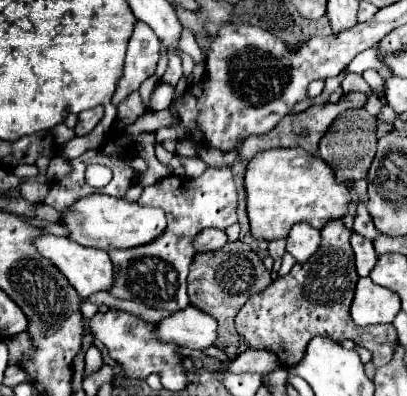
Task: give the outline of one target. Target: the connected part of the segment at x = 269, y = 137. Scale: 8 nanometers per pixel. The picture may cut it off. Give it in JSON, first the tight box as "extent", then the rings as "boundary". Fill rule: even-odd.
{"extent":[239,92,369,160],"boundary":[[[349,92],[345,94],[337,104],[323,104],[323,106],[311,106],[309,110],[301,112],[301,114],[289,114],[285,116],[271,132],[267,134],[261,134],[261,136],[249,136],[243,140],[241,148],[239,148],[239,158],[245,158],[245,160],[251,160],[255,154],[259,152],[265,152],[265,150],[271,150],[271,148],[301,148],[305,152],[317,152],[317,144],[321,140],[321,134],[325,134],[325,130],[329,128],[329,124],[345,110],[349,108],[363,108],[367,104],[367,98],[369,94],[363,94],[363,92]]]}

